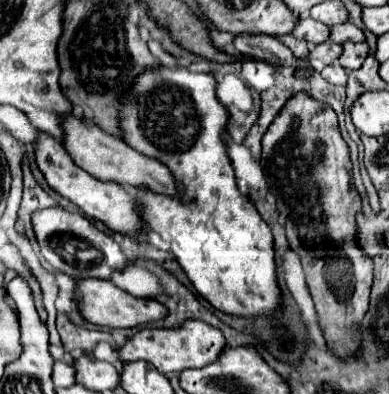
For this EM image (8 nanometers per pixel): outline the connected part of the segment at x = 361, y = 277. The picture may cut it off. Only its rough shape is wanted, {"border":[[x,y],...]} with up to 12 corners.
{"border":[[296,94],[260,164],[336,354],[372,258],[336,112]]}

